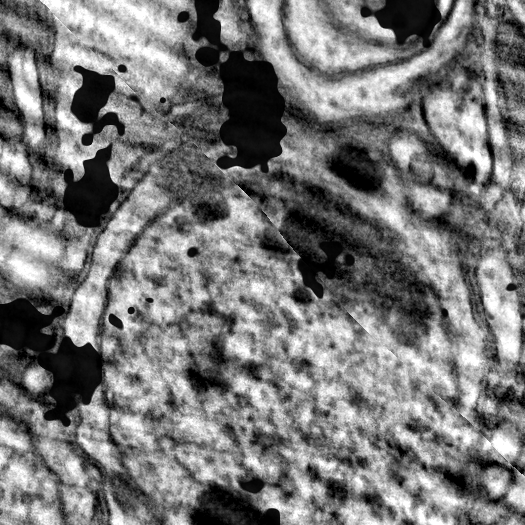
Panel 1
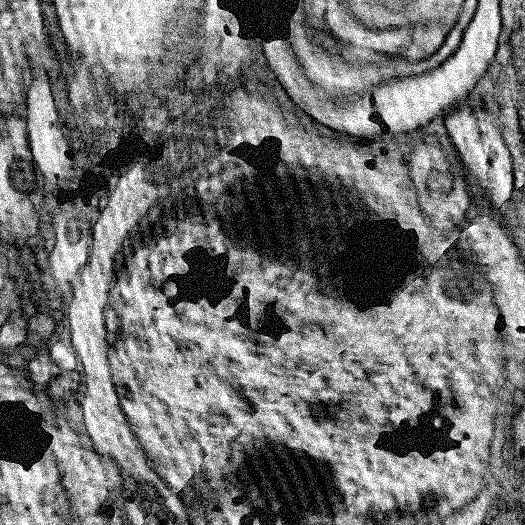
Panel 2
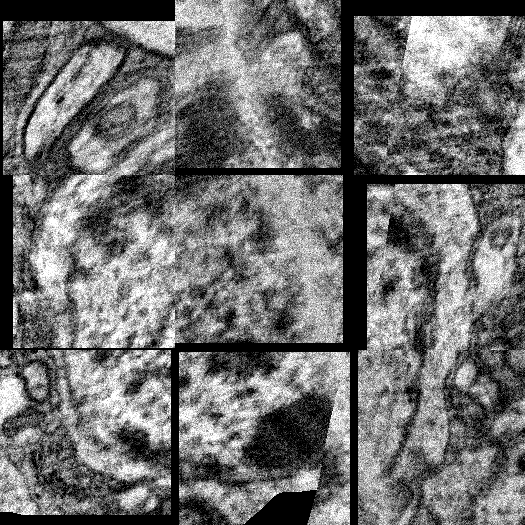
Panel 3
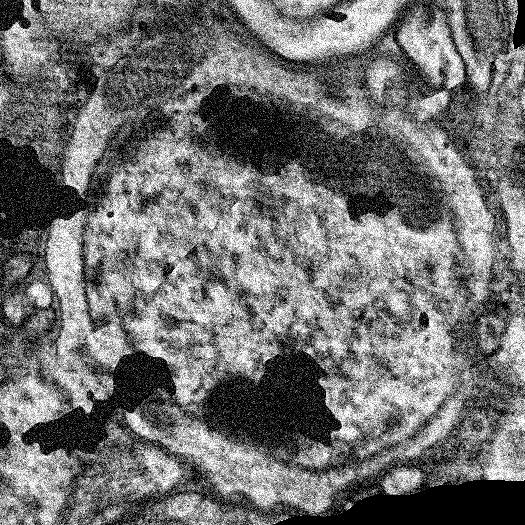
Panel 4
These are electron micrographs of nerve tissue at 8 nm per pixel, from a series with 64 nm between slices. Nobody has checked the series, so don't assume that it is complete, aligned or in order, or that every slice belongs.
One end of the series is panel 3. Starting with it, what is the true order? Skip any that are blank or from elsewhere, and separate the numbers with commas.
3, 2, 4, 1

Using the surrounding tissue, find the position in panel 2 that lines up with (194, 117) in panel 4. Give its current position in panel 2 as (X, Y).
(229, 197)

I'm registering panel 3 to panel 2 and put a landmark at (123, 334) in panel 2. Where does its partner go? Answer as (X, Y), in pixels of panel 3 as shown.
(415, 346)

